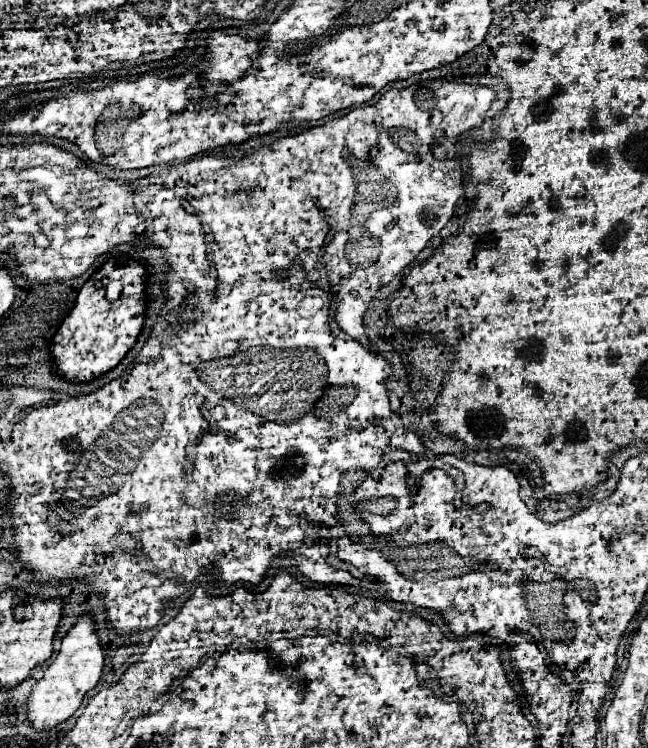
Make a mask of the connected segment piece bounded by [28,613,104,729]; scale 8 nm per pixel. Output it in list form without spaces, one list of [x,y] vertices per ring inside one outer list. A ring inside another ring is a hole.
[[[82,613],[76,625],[62,639],[62,647],[56,659],[46,667],[44,677],[36,683],[28,697],[28,719],[36,729],[52,729],[66,721],[78,707],[82,697],[96,687],[104,669],[104,649],[98,639],[96,621],[90,613]]]

